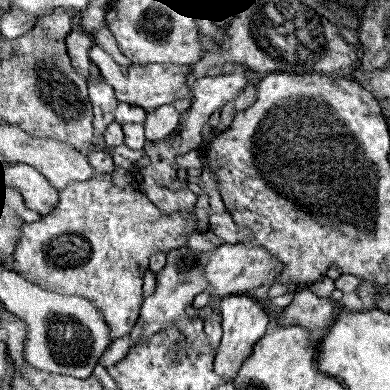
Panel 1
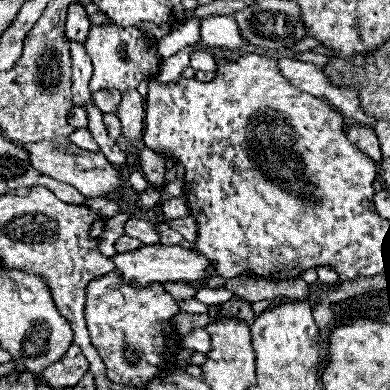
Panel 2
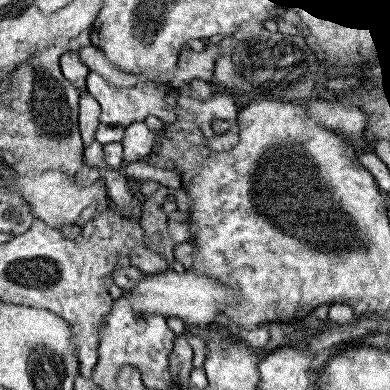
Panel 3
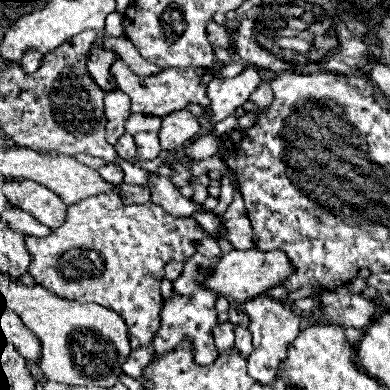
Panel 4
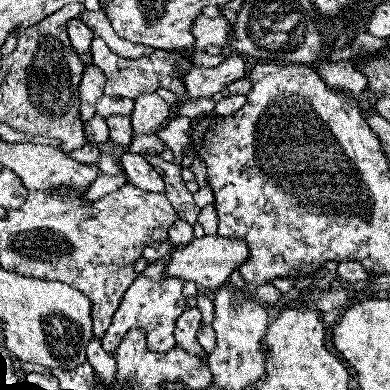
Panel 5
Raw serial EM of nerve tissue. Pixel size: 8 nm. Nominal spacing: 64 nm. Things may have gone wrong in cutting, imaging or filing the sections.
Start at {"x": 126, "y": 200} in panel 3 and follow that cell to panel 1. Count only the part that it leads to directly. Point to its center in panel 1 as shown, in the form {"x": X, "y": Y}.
{"x": 167, "y": 202}

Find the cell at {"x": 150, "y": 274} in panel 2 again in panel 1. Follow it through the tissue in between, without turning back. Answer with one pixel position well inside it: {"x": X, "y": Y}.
{"x": 235, "y": 269}

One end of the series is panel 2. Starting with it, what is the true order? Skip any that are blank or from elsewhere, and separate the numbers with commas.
2, 3, 5, 4, 1

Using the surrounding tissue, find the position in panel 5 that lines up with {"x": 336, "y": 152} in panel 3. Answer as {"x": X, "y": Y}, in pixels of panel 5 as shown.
{"x": 340, "y": 113}

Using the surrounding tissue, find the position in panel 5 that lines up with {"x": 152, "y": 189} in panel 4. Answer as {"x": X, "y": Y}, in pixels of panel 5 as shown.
{"x": 129, "y": 173}

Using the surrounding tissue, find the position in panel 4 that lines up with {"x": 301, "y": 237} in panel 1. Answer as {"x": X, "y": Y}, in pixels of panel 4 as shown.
{"x": 325, "y": 236}

